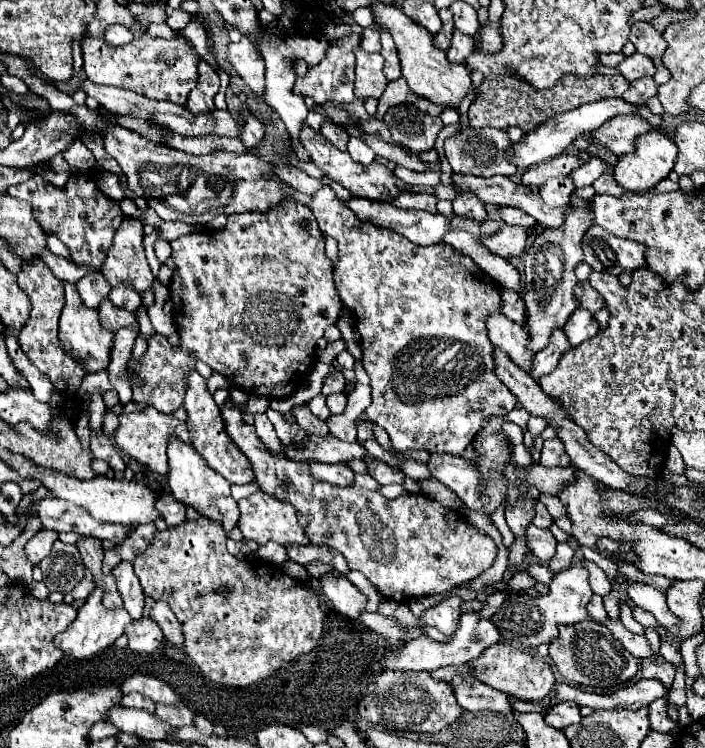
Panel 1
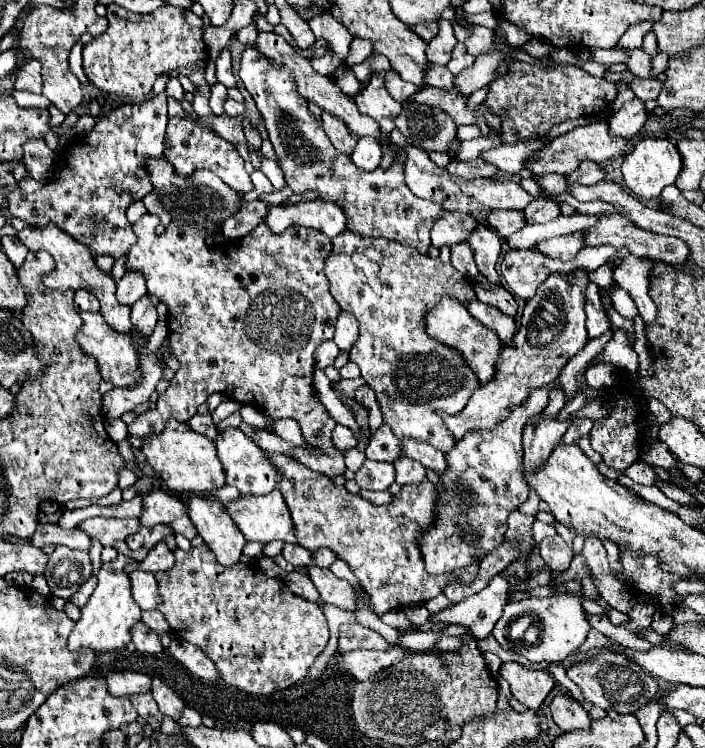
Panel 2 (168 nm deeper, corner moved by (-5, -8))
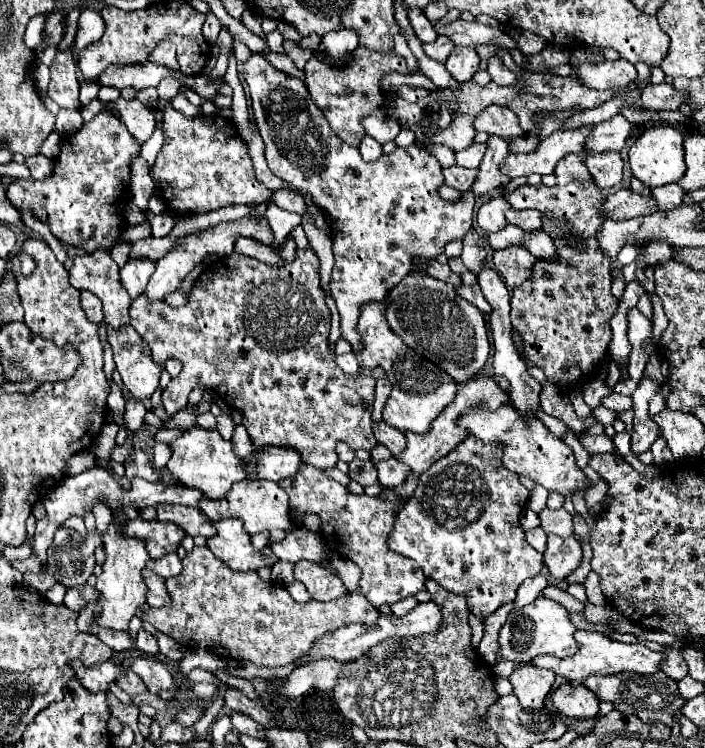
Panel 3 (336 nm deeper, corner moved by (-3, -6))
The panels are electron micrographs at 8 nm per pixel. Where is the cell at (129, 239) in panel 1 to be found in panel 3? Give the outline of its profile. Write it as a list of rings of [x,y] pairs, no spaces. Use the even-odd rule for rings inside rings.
[[[302,249],[296,257],[294,263],[286,265],[286,267],[272,267],[266,263],[260,263],[256,259],[244,257],[244,255],[230,255],[226,259],[224,269],[214,271],[210,267],[206,267],[200,277],[194,281],[194,287],[190,291],[190,303],[186,307],[171,307],[163,300],[150,300],[144,294],[138,296],[132,301],[129,309],[130,325],[138,331],[138,335],[148,343],[148,347],[152,349],[152,355],[156,359],[156,363],[164,363],[170,357],[176,357],[182,361],[184,369],[180,371],[178,377],[174,377],[170,381],[170,385],[164,389],[162,393],[162,403],[168,415],[174,415],[176,411],[184,409],[188,405],[188,395],[194,387],[206,387],[210,391],[214,391],[228,407],[236,409],[242,413],[242,425],[246,427],[246,431],[250,433],[252,445],[256,451],[262,451],[262,447],[294,447],[296,451],[302,453],[302,459],[308,465],[314,465],[318,469],[330,469],[336,465],[336,443],[344,441],[350,449],[358,451],[358,449],[366,449],[372,451],[376,447],[376,439],[372,433],[372,403],[374,403],[374,379],[368,375],[346,375],[342,371],[338,371],[338,365],[332,359],[330,353],[330,341],[328,341],[328,333],[330,333],[330,311],[324,303],[324,291],[320,287],[320,277],[318,277],[318,257],[314,255],[312,249]]]

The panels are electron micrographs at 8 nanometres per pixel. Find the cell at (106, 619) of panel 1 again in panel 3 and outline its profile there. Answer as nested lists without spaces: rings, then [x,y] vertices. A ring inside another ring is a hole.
[[[126,505],[126,507],[114,507],[112,509],[112,523],[108,525],[108,531],[104,533],[104,551],[106,551],[106,561],[102,565],[102,575],[98,577],[96,589],[102,593],[100,605],[102,605],[102,613],[96,619],[98,625],[102,627],[110,627],[110,629],[126,629],[128,621],[134,617],[136,609],[146,601],[146,583],[142,579],[142,569],[146,567],[146,563],[150,561],[150,555],[146,551],[144,539],[138,537],[130,537],[126,535],[126,523],[134,521],[140,517],[140,509]]]

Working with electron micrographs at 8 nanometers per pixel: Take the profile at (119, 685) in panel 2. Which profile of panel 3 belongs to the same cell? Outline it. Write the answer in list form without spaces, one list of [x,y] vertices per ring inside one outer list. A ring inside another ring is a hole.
[[[70,661],[70,667],[74,671],[74,679],[78,679],[78,683],[88,691],[108,691],[108,685],[116,681],[118,673],[122,673],[122,667],[112,661],[96,663],[92,667],[84,667],[82,661]]]

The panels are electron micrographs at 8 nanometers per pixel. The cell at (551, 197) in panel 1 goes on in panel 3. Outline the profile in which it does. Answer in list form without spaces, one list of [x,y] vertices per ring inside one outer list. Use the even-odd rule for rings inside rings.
[[[510,209],[510,211],[506,211],[506,221],[510,225],[522,227],[524,231],[534,231],[534,229],[540,229],[540,225],[542,225],[538,211],[516,211],[516,209]]]

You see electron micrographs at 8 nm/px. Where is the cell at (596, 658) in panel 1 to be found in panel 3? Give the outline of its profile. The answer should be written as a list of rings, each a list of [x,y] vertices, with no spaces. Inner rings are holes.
[[[656,671],[654,675],[630,675],[630,673],[618,673],[608,677],[588,677],[584,681],[586,687],[590,687],[600,701],[612,701],[618,711],[624,715],[636,715],[644,723],[662,723],[666,727],[674,727],[674,717],[682,711],[682,705],[686,699],[678,693],[678,685],[674,679],[670,679],[666,673]]]

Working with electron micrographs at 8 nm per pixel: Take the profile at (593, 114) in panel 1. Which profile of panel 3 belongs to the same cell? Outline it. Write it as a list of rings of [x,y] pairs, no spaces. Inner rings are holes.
[[[474,143],[474,145],[470,145],[468,149],[456,153],[456,163],[458,163],[460,167],[476,169],[476,167],[480,165],[480,161],[482,161],[484,151],[486,151],[486,145],[478,145],[478,143]]]

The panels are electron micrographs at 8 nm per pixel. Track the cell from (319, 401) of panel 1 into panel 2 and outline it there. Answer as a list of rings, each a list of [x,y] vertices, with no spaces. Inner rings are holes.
[[[336,425],[336,427],[332,429],[332,441],[334,441],[334,445],[336,445],[340,451],[356,445],[356,439],[354,439],[352,431],[350,431],[348,427],[344,427],[344,425]]]

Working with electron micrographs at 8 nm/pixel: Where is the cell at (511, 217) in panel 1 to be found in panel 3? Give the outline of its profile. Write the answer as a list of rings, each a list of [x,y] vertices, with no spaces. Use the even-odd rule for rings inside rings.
[[[492,197],[490,201],[486,201],[478,213],[476,213],[476,225],[480,229],[484,229],[486,233],[494,233],[494,231],[500,231],[504,229],[508,223],[506,223],[506,217],[504,213],[510,209],[510,203],[506,203],[504,197]]]

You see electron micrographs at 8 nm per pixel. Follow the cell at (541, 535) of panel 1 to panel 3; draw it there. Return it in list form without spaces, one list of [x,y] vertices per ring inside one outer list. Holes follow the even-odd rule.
[[[548,535],[548,549],[544,551],[544,563],[554,579],[566,579],[578,569],[582,561],[582,547],[574,535],[558,537]]]

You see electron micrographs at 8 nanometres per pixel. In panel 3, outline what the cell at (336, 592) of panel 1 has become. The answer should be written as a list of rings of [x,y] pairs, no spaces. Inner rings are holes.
[[[298,561],[294,565],[294,577],[306,585],[310,597],[316,601],[332,601],[346,595],[344,583],[316,563]]]

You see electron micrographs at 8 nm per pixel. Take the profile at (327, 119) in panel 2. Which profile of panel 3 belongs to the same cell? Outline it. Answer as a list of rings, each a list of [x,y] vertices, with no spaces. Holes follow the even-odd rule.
[[[358,45],[354,53],[340,55],[340,57],[330,57],[322,51],[316,51],[304,67],[304,73],[308,79],[306,87],[310,91],[312,101],[322,109],[322,113],[330,121],[334,133],[352,147],[358,147],[358,143],[366,135],[364,127],[362,127],[362,119],[370,111],[374,111],[374,107],[384,107],[386,95],[382,91],[382,77],[392,71],[408,75],[410,71],[406,67],[406,59],[394,55],[392,51],[378,53],[378,51],[370,51],[368,47],[362,47],[362,45]]]

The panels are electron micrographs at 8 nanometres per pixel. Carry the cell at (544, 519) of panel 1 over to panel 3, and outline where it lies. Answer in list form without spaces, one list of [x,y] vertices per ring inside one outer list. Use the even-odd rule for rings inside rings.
[[[534,527],[534,529],[526,531],[526,541],[530,543],[530,547],[538,549],[538,553],[546,551],[546,533],[542,527]]]

